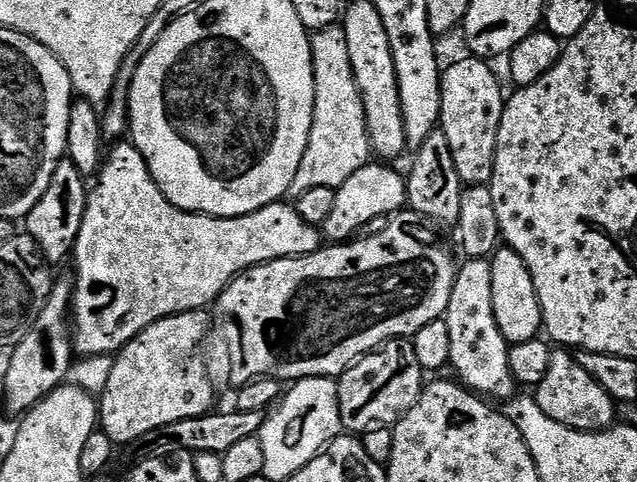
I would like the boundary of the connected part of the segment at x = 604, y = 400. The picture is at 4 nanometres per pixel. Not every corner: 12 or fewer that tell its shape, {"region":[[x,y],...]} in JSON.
{"region":[[569,350],[554,351],[540,409],[572,431],[615,426],[614,400]]}

